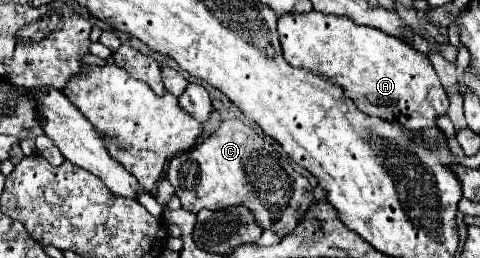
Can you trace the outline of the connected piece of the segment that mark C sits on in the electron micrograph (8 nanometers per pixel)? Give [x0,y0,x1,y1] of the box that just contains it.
[166,119,312,237]

